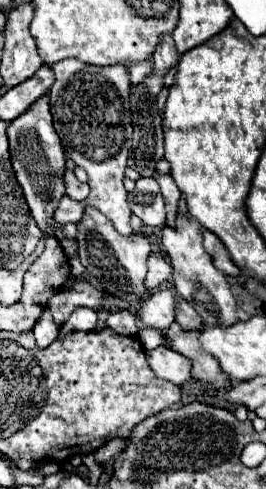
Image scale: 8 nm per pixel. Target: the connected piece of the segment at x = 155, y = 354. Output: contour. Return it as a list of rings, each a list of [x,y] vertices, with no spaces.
[[[167,345],[151,349],[145,355],[149,367],[159,379],[171,381],[181,387],[187,385],[187,379],[191,377],[191,361],[187,357],[179,355],[177,351],[171,351]]]

